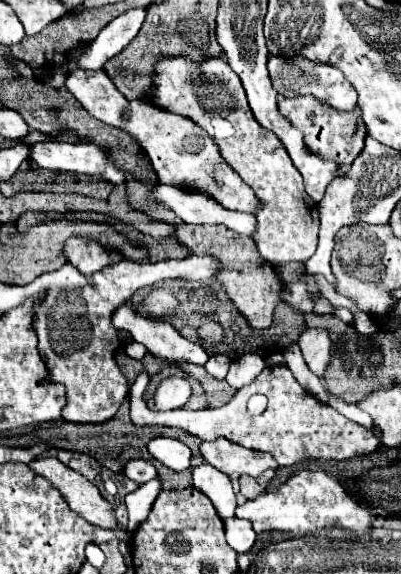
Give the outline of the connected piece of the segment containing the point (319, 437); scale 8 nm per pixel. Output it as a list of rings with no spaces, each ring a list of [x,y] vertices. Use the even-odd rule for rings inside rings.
[[[286,365],[266,367],[254,383],[240,389],[226,405],[218,409],[174,409],[174,411],[152,411],[144,401],[146,391],[146,373],[134,381],[130,389],[130,417],[136,425],[172,425],[182,427],[184,431],[200,437],[202,441],[216,441],[220,437],[238,443],[246,449],[270,453],[278,465],[294,465],[302,459],[352,459],[356,455],[372,453],[380,441],[382,431],[372,425],[370,429],[348,421],[344,415],[336,413],[332,407],[312,397],[302,385],[294,379],[292,371]],[[264,393],[268,397],[268,409],[260,417],[252,417],[246,409],[246,403],[252,395]]]

